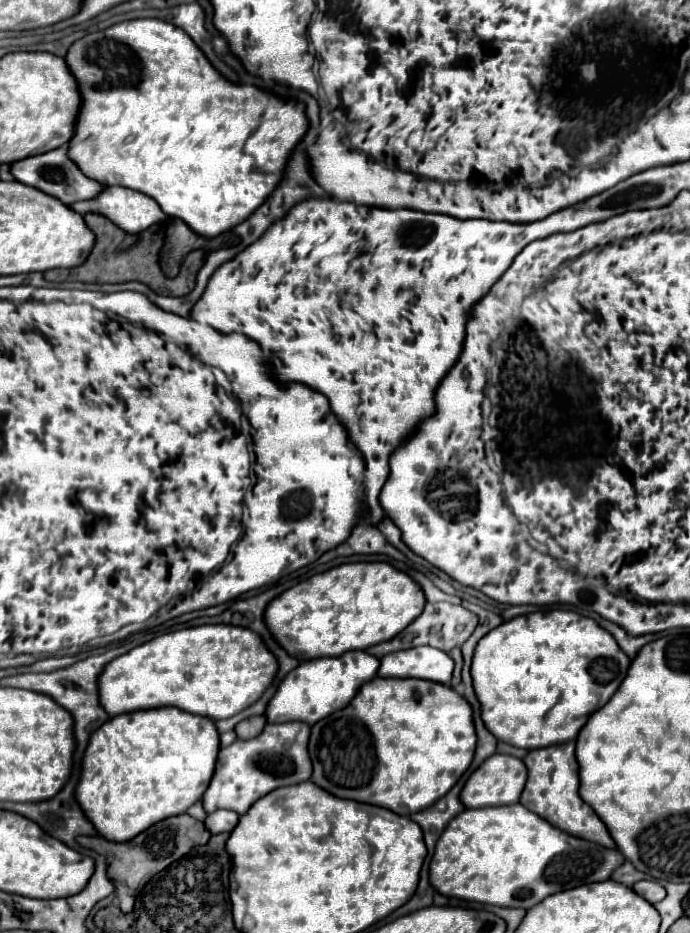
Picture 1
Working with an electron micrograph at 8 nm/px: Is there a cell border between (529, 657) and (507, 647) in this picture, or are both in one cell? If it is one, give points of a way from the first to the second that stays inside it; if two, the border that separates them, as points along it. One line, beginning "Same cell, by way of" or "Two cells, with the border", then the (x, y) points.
Same cell, by way of (518, 647)

